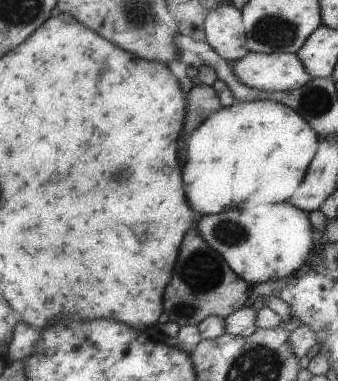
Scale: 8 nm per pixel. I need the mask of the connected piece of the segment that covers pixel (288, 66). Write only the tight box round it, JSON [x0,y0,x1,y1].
[234,51,314,92]

